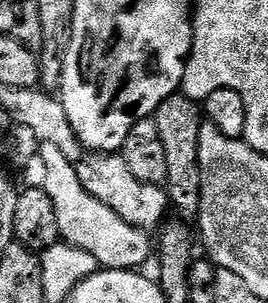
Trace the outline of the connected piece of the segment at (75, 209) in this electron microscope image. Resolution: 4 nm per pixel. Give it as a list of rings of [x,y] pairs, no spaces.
[[[41,144],[39,155],[47,166],[47,186],[45,187],[45,192],[51,194],[51,202],[55,202],[55,215],[59,218],[61,240],[66,244],[73,244],[79,250],[87,250],[87,254],[91,254],[91,258],[95,258],[102,269],[140,269],[142,267],[140,264],[148,258],[149,252],[151,256],[150,233],[146,229],[136,228],[127,222],[123,222],[123,218],[119,218],[119,214],[115,214],[115,210],[103,206],[103,202],[99,202],[99,198],[87,194],[83,182],[79,182],[79,174],[75,174],[75,166],[71,162],[67,162],[67,158],[63,154],[63,150],[59,150],[59,146]]]

